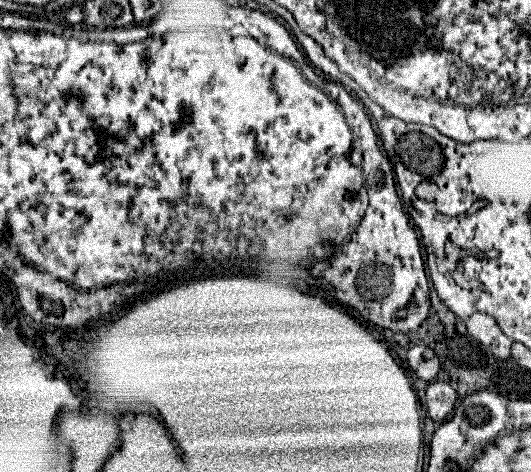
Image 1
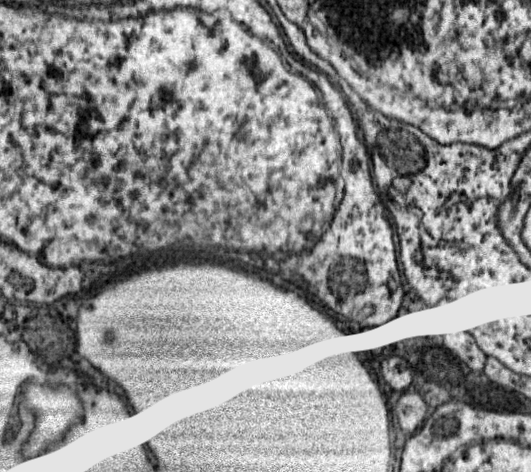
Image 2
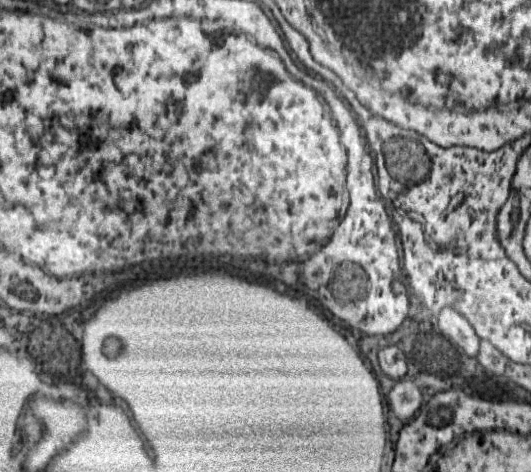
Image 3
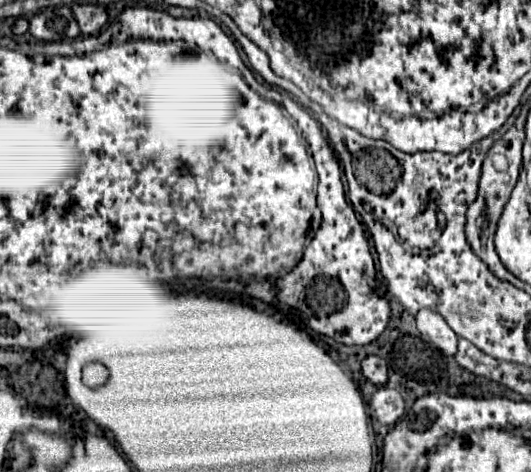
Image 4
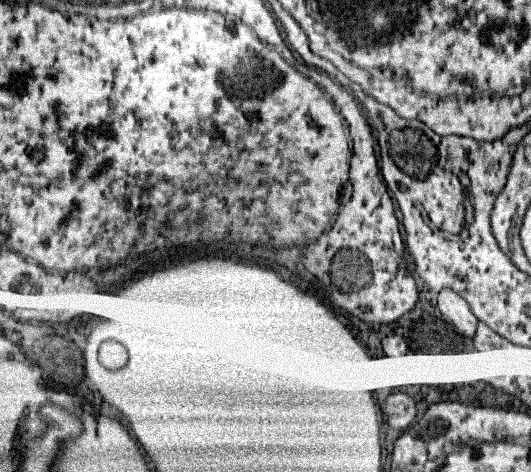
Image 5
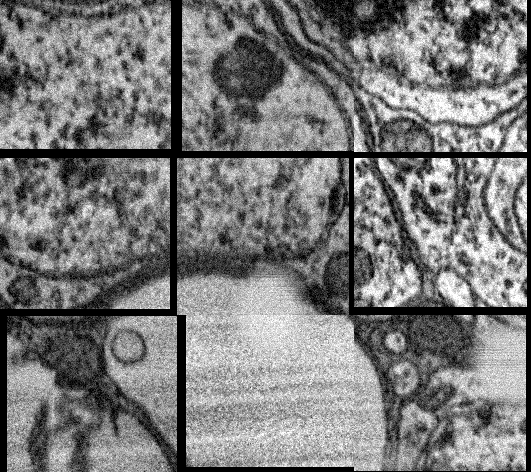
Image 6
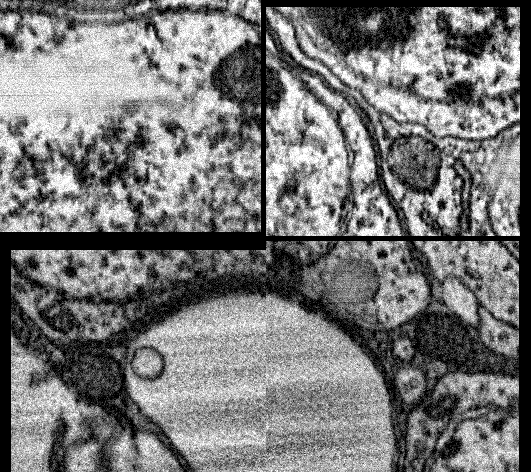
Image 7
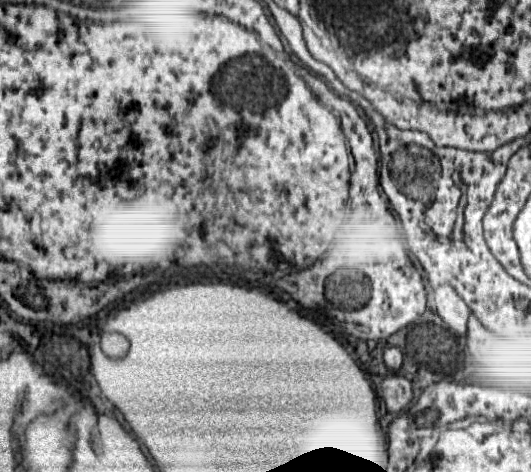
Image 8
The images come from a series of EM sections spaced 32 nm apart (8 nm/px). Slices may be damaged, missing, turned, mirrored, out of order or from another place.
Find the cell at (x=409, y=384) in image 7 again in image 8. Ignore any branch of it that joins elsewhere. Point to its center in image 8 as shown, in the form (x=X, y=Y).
(x=397, y=391)

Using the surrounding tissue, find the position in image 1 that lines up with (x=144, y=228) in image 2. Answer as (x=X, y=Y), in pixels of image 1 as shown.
(x=171, y=246)

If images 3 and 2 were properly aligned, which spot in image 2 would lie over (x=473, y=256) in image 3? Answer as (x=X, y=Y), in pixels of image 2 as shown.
(x=469, y=245)

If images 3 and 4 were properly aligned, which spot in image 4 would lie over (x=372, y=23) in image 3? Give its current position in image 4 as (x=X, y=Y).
(x=330, y=34)

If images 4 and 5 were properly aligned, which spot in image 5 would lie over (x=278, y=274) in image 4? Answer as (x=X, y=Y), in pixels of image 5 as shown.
(x=305, y=240)

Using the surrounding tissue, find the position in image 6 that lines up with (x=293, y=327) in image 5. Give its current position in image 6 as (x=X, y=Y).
(x=307, y=326)

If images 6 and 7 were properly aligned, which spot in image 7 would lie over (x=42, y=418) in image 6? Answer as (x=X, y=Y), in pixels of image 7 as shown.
(x=62, y=436)

